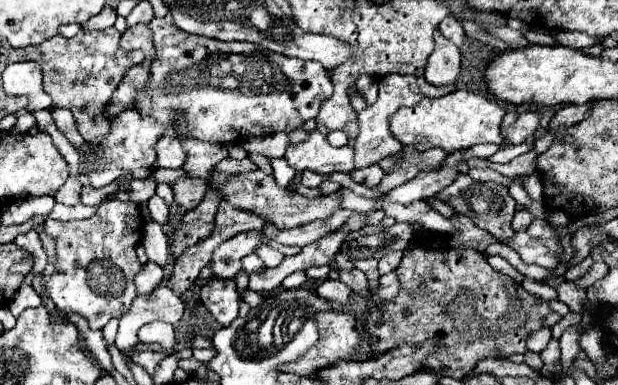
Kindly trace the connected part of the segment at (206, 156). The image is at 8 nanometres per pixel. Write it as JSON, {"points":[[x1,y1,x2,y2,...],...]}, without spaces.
{"points":[[179,132,179,140,187,154,183,168,191,174,191,178,211,178,213,166,229,156,227,148,221,144,199,142,199,140,185,136,183,132]]}

